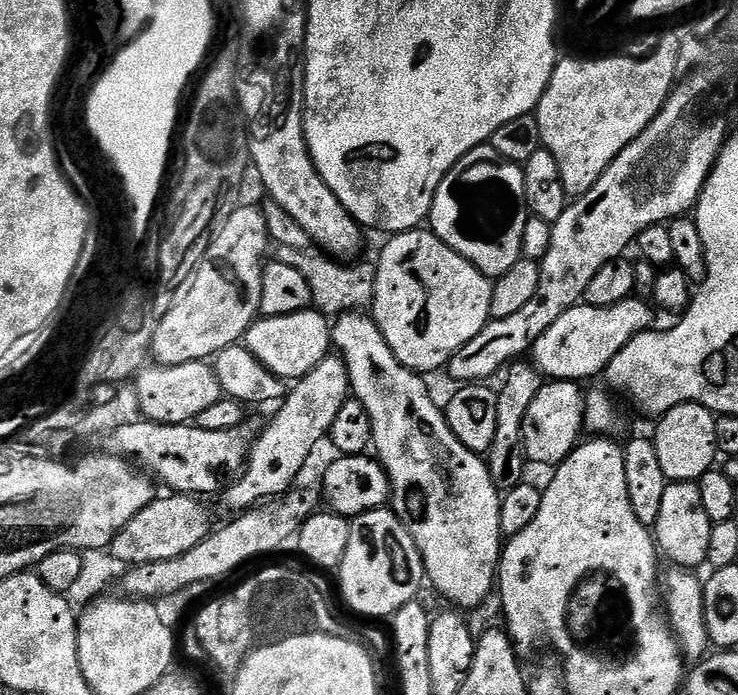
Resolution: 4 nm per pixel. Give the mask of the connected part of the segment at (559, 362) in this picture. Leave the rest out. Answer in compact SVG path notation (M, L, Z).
M629 298L614 306L594 306L583 302L575 304L566 310L566 314L562 314L562 318L558 318L558 322L554 322L554 326L550 326L550 330L546 330L546 334L542 334L542 338L534 341L530 349L531 359L547 377L554 380L585 382L599 372L601 375L614 354L618 354L622 346L630 342L630 338L653 327L653 305L636 299Z

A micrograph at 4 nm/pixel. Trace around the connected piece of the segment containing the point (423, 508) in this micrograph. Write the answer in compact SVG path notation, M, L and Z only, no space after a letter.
M354 312L341 315L331 329L333 343L340 348L339 353L348 367L351 395L361 400L374 422L375 451L380 451L378 459L388 471L394 500L404 504L408 511L412 534L416 537L420 553L424 555L427 579L446 599L458 603L455 605L461 609L476 608L491 592L493 595L498 580L498 565L502 559L501 489L493 479L492 469L485 457L471 452L456 437L448 425L445 409L432 401L428 384L424 381L427 379L421 373L412 371L397 357L380 325L365 314Z

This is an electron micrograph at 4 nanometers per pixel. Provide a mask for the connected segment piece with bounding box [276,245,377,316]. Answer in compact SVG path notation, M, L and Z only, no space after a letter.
M286 245L277 247L276 258L286 265L302 270L303 276L310 284L312 304L328 316L352 312L371 303L377 280L377 268L373 261L346 266L344 264L347 263L328 257L313 247L298 248Z

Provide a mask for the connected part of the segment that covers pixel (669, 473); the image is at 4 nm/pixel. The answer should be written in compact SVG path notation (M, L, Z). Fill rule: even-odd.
M679 404L659 417L654 443L658 462L669 481L699 482L707 472L713 471L712 463L718 457L717 419L717 413L701 404Z

